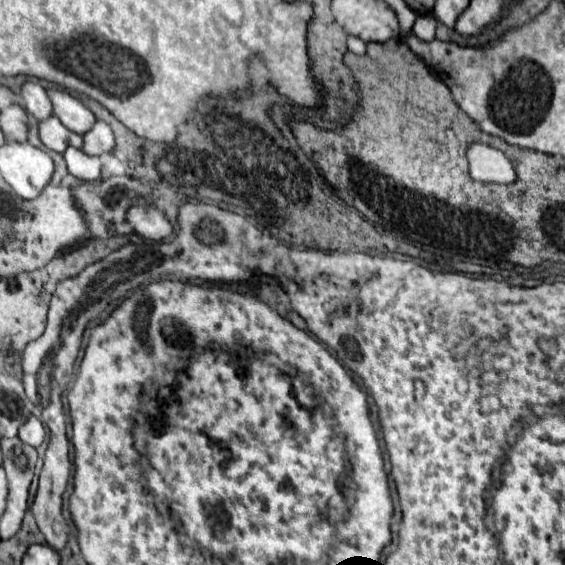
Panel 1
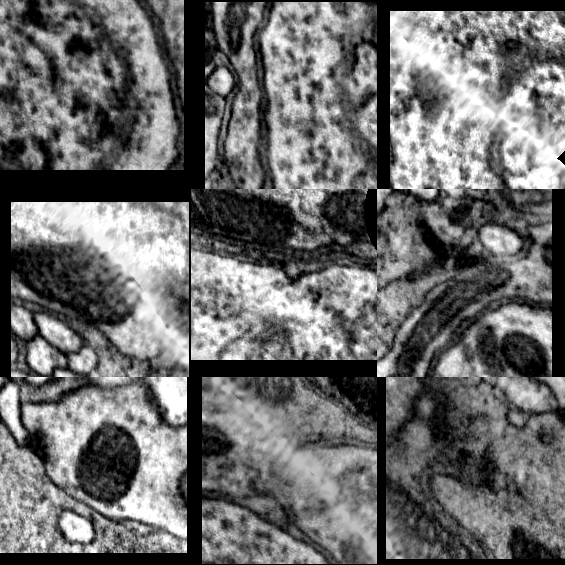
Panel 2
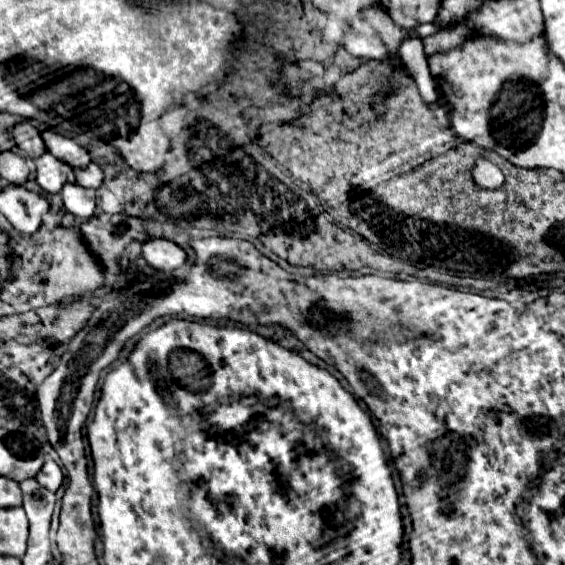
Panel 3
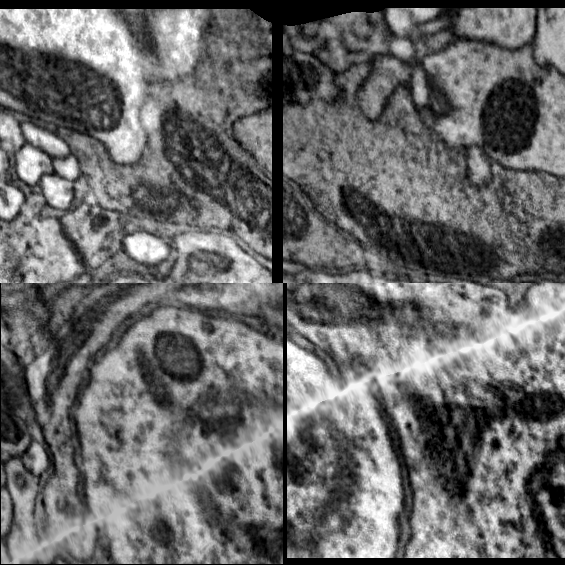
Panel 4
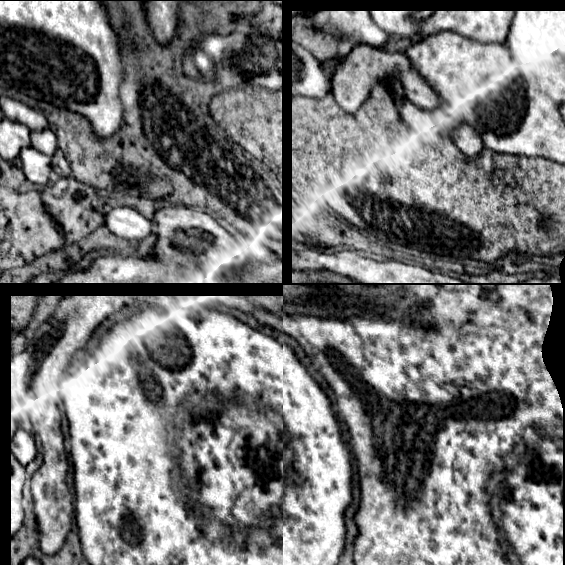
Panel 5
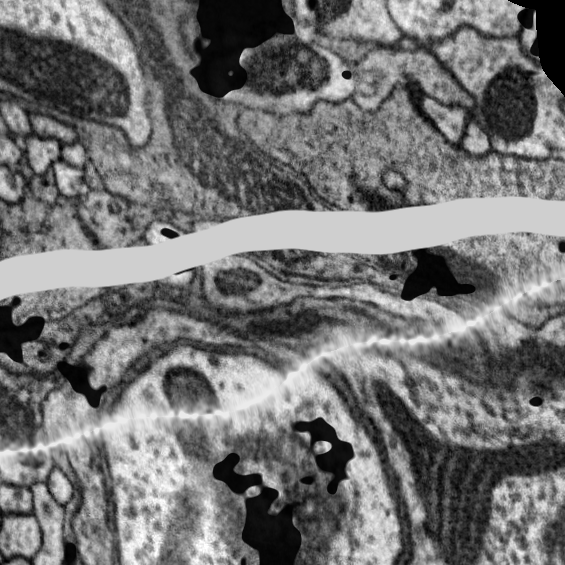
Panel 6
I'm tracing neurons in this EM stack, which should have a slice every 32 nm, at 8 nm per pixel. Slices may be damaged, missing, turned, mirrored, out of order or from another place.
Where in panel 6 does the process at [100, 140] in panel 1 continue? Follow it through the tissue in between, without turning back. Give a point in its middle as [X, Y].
[75, 155]

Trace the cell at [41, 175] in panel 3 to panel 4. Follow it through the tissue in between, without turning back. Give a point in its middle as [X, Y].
[32, 164]

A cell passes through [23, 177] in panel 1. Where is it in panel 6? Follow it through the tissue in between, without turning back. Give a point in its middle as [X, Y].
[4, 182]

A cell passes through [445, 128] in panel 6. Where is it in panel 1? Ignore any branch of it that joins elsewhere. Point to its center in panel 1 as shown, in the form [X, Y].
[538, 88]

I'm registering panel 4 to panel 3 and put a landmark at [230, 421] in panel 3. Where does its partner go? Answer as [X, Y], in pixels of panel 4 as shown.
[216, 408]

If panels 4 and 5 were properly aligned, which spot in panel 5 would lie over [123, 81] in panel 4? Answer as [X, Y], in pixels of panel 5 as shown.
[103, 57]

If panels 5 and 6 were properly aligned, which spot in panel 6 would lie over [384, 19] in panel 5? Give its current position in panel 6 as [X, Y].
[402, 18]

